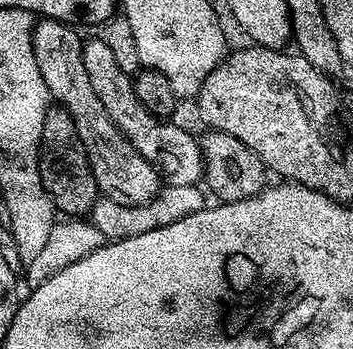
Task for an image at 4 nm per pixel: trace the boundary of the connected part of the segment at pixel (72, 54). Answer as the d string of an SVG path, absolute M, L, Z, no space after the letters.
M42 19L34 26L34 50L36 63L40 66L40 75L48 87L51 98L72 115L80 143L84 143L92 175L98 184L98 192L121 205L146 205L158 193L160 174L154 165L128 143L128 139L112 123L104 103L100 103L92 82L88 80L88 70L84 68L82 47L83 38L78 38L77 28L62 21Z

